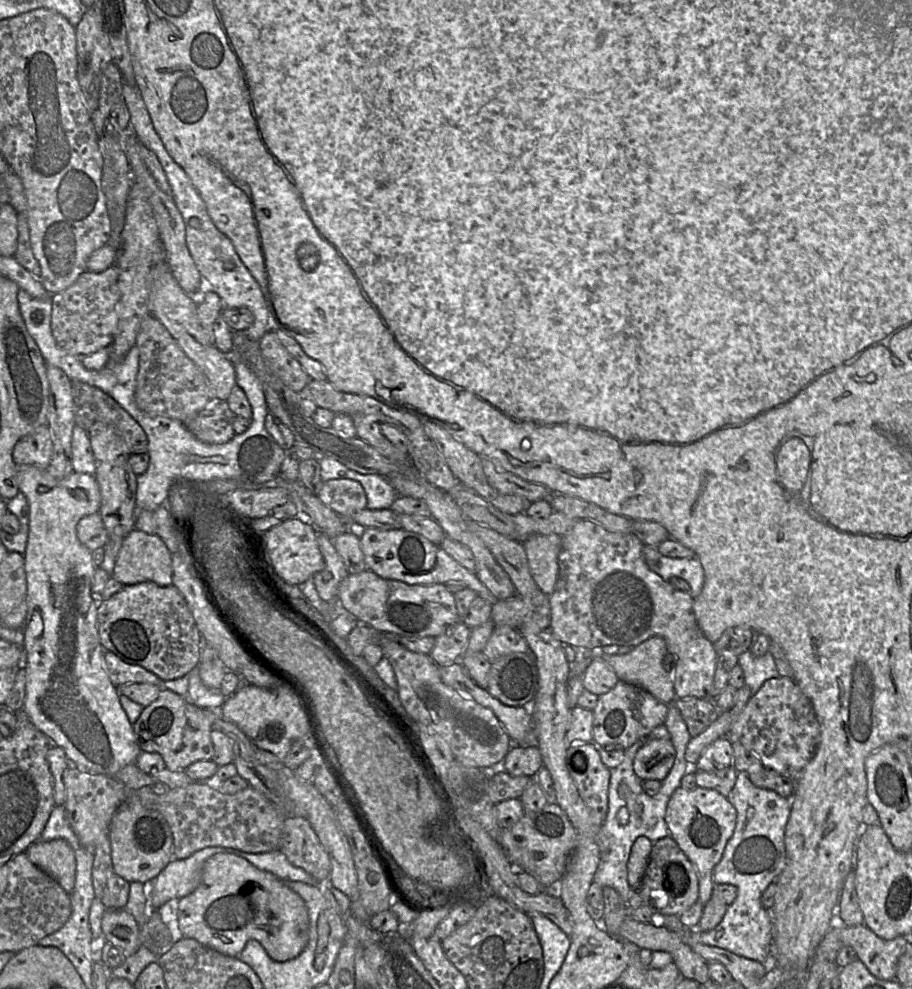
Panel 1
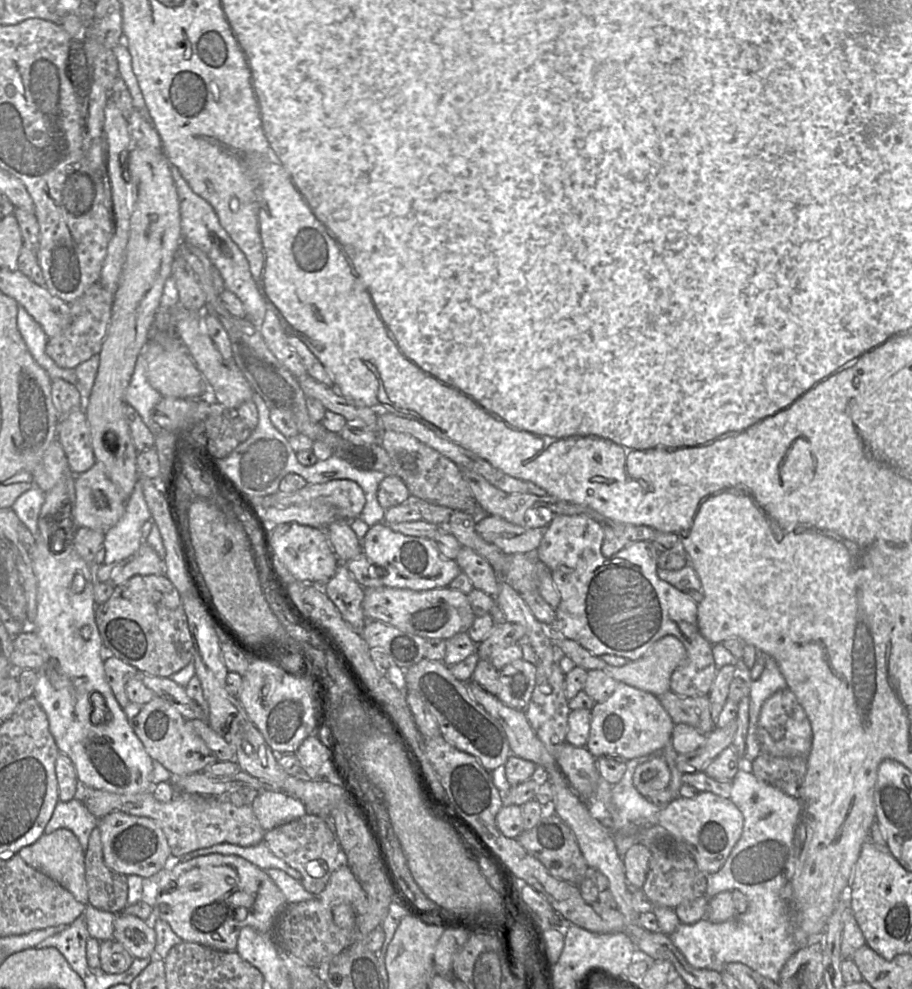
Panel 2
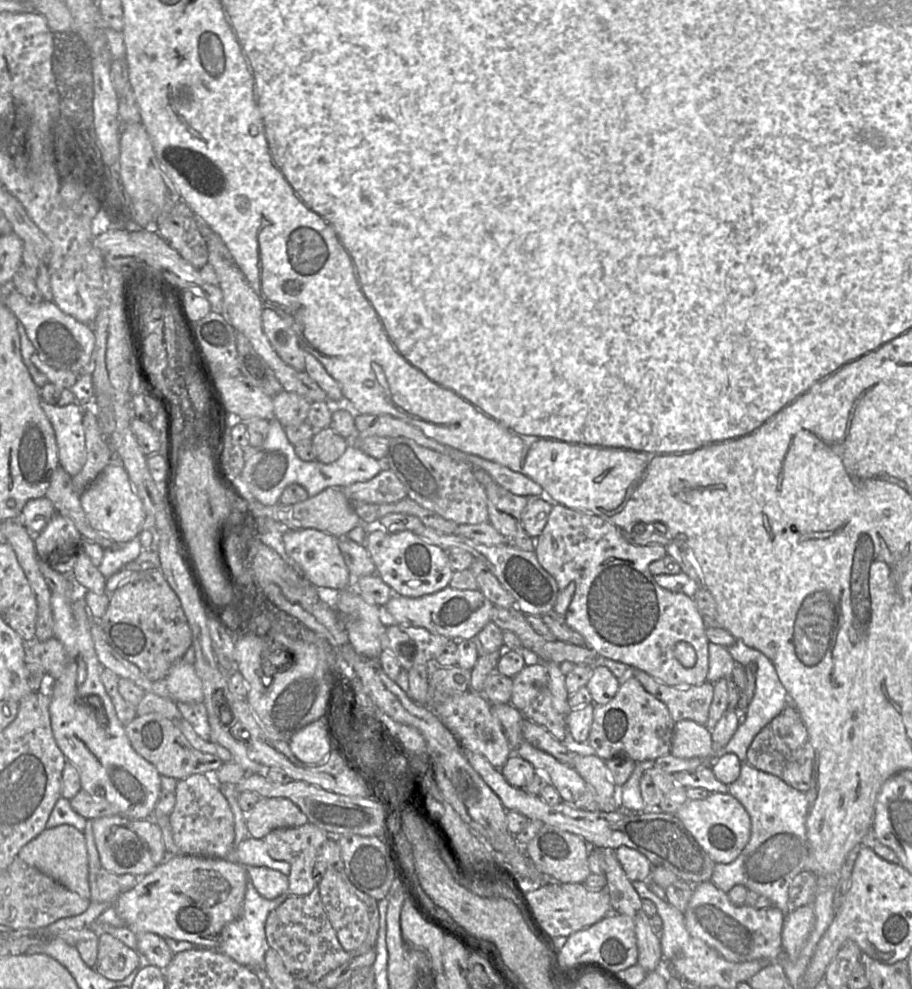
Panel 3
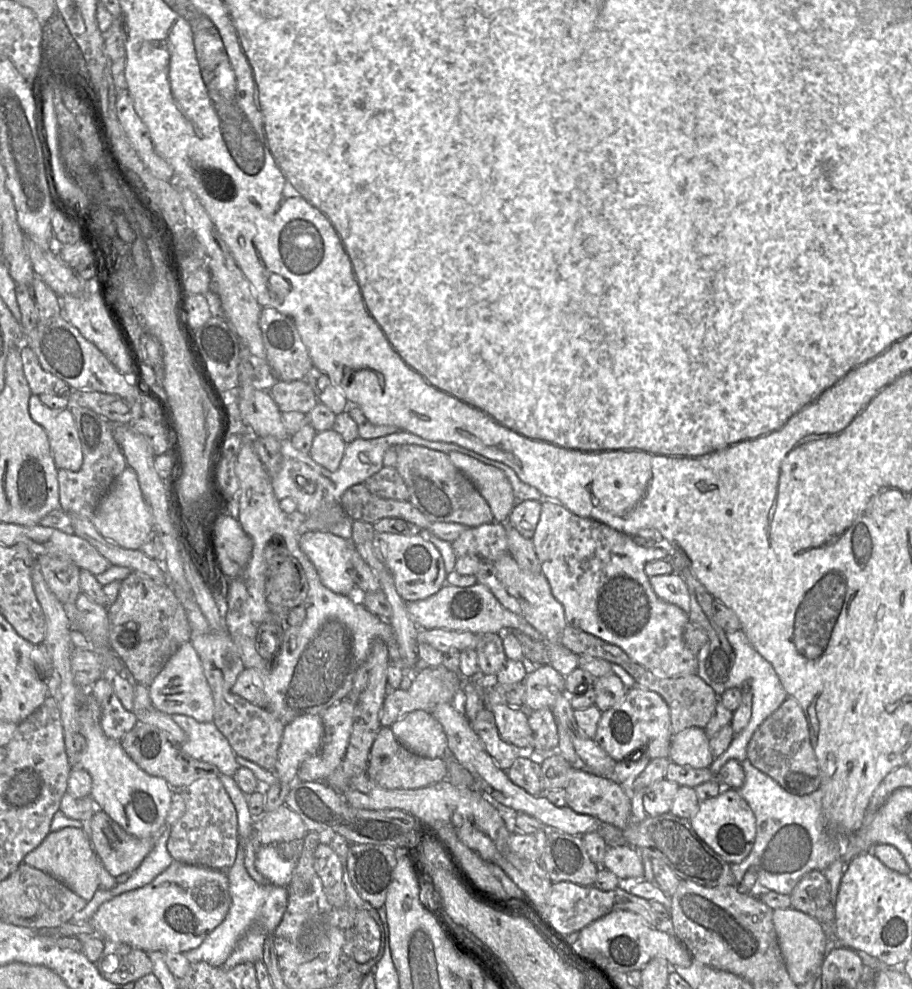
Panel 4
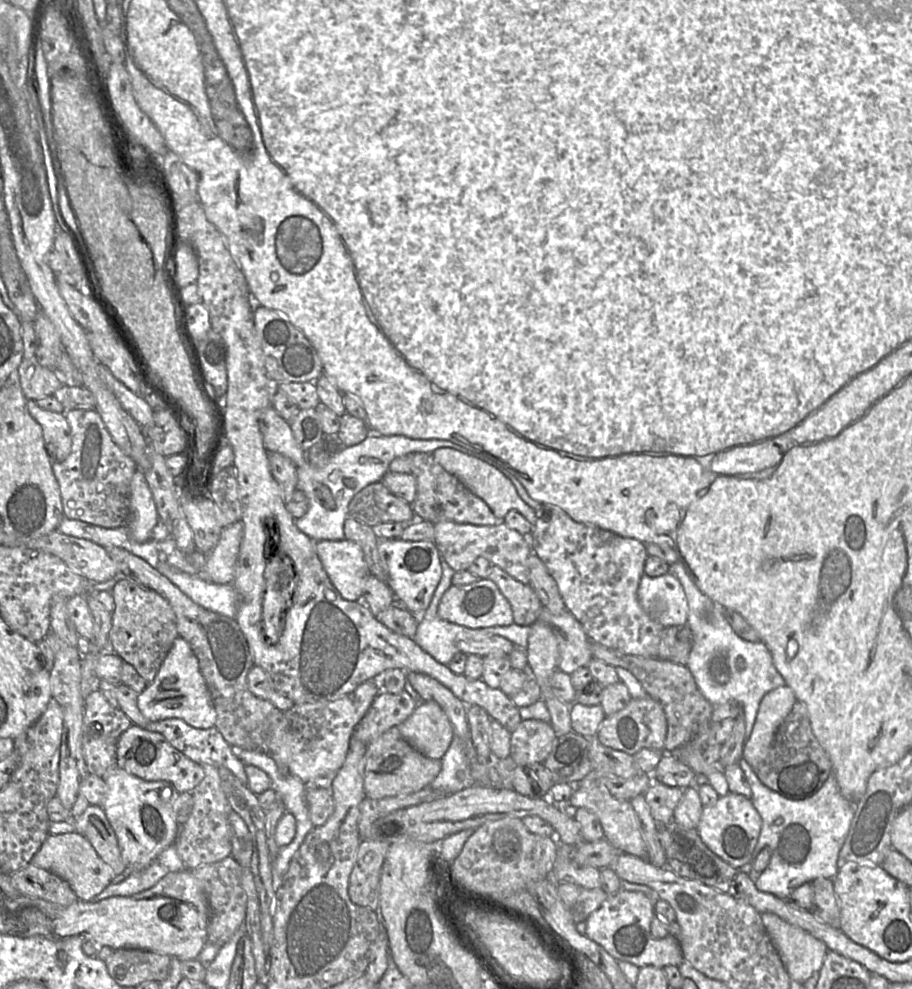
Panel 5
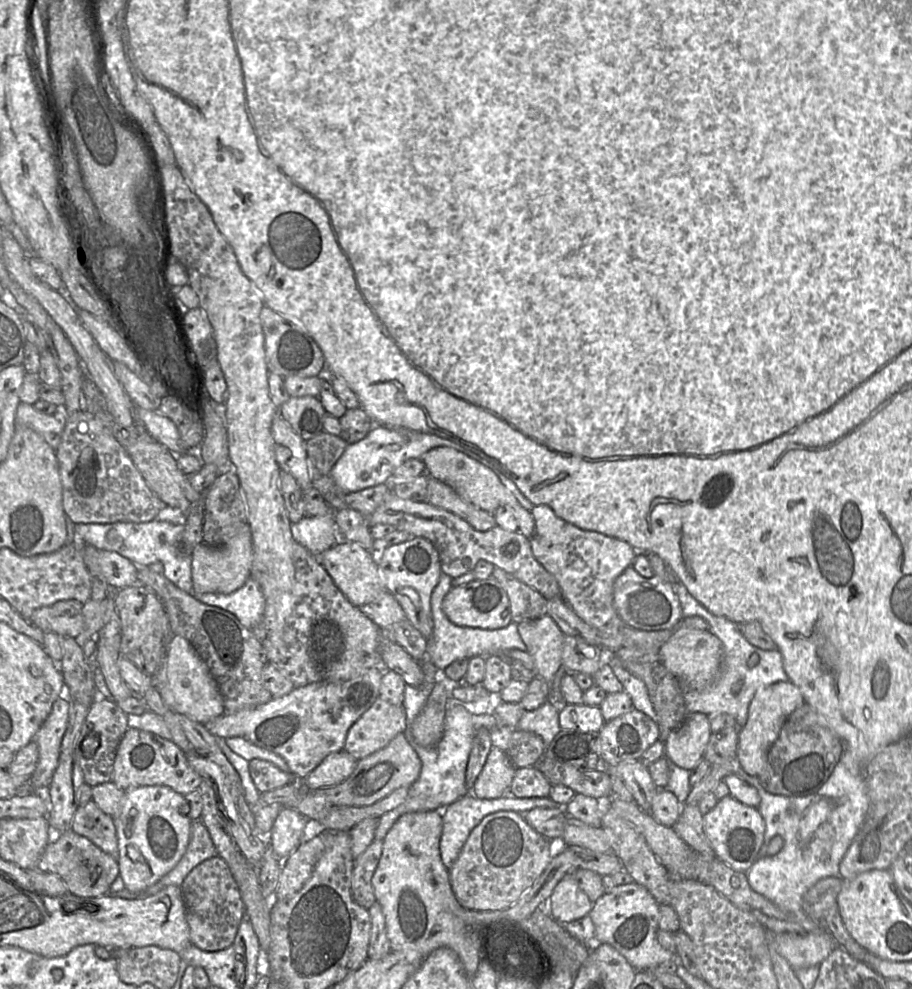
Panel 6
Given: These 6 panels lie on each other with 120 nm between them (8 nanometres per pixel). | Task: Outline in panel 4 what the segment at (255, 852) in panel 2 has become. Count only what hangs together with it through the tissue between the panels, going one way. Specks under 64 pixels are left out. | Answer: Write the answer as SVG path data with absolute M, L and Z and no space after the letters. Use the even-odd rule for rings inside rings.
M261 845L256 849L255 867L269 884L287 887L296 861L283 858L276 845Z

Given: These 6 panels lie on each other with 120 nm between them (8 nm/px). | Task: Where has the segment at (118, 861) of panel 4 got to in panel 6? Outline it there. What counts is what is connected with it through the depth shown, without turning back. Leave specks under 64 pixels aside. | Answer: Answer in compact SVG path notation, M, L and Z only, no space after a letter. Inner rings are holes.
M93 800L78 806L70 829L118 861L118 837L113 818L99 809Z

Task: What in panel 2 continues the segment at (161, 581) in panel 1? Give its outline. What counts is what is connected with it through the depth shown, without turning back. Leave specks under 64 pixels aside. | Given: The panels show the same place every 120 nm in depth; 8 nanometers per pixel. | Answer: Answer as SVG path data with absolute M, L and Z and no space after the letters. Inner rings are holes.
M143 540L132 559L123 567L118 568L112 575L111 582L118 586L135 575L151 574L165 574L165 562L159 557L155 549Z

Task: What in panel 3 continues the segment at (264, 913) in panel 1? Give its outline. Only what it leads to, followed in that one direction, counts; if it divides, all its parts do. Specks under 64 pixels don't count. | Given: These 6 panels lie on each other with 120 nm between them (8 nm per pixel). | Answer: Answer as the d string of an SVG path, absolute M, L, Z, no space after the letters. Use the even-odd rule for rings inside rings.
M175 855L164 860L149 874L122 893L113 902L117 916L134 933L151 932L163 938L188 941L197 948L217 949L222 929L242 913L248 873L246 867L227 859L206 858L193 855Z

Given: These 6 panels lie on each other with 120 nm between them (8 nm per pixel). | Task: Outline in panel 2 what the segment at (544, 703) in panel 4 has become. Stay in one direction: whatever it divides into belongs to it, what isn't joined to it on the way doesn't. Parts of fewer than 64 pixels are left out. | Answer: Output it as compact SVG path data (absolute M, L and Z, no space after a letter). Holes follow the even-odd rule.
M515 660L499 674L499 692L496 697L507 706L525 711L536 683L537 667L526 660Z

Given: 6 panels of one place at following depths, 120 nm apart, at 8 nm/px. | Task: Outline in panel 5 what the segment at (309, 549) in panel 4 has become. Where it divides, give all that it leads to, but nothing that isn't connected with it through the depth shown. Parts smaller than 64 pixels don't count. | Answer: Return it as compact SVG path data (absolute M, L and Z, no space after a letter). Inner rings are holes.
M350 540L314 542L316 553L332 585L347 601L363 595L370 575L361 547Z

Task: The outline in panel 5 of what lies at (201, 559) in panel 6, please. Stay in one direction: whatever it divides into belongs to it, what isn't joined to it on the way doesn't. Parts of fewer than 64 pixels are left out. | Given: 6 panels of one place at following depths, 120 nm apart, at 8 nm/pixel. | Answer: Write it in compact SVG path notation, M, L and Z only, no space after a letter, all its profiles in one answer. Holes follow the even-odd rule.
M241 521L224 527L217 545L204 555L201 576L215 584L232 584L242 538Z

